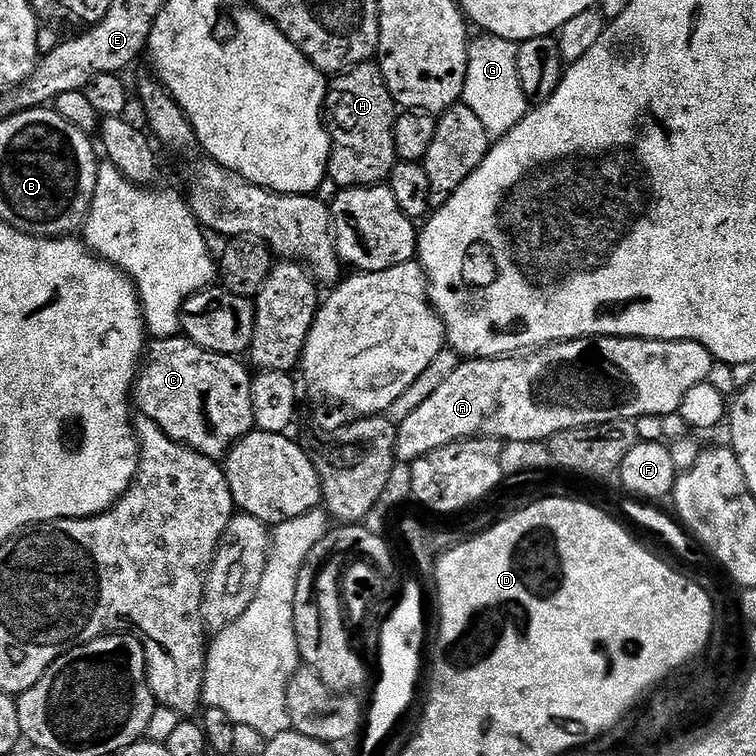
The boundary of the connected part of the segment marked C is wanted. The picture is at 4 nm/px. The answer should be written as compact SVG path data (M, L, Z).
M183 335L171 336L165 340L153 339L146 348L146 359L143 361L142 367L136 377L134 385L134 404L138 409L139 415L150 418L156 425L165 432L174 442L185 444L187 448L192 448L196 452L201 452L204 456L213 458L223 458L238 443L247 432L253 431L256 419L254 418L254 410L252 409L252 381L253 373L248 373L246 369L240 365L241 361L234 356L223 356L217 352L211 352L205 348L198 347L191 340Z

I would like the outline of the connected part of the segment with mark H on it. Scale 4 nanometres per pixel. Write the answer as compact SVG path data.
M379 63L359 64L337 75L328 85L326 104L333 112L332 124L330 120L332 157L328 160L327 179L333 180L340 190L384 184L398 163L394 146L398 107Z

